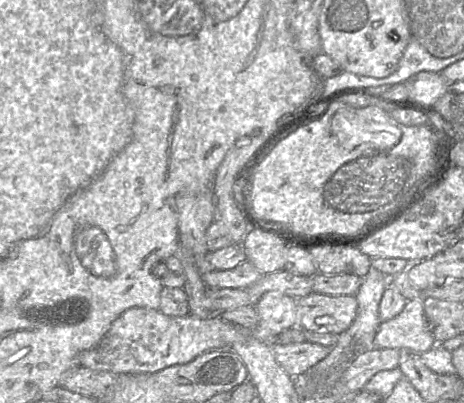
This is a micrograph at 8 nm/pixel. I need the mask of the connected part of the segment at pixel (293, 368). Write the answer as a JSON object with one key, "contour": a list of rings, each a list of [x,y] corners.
{"contour":[[[309,341],[291,344],[274,342],[271,348],[278,364],[292,377],[306,373],[330,352],[329,347]]]}

